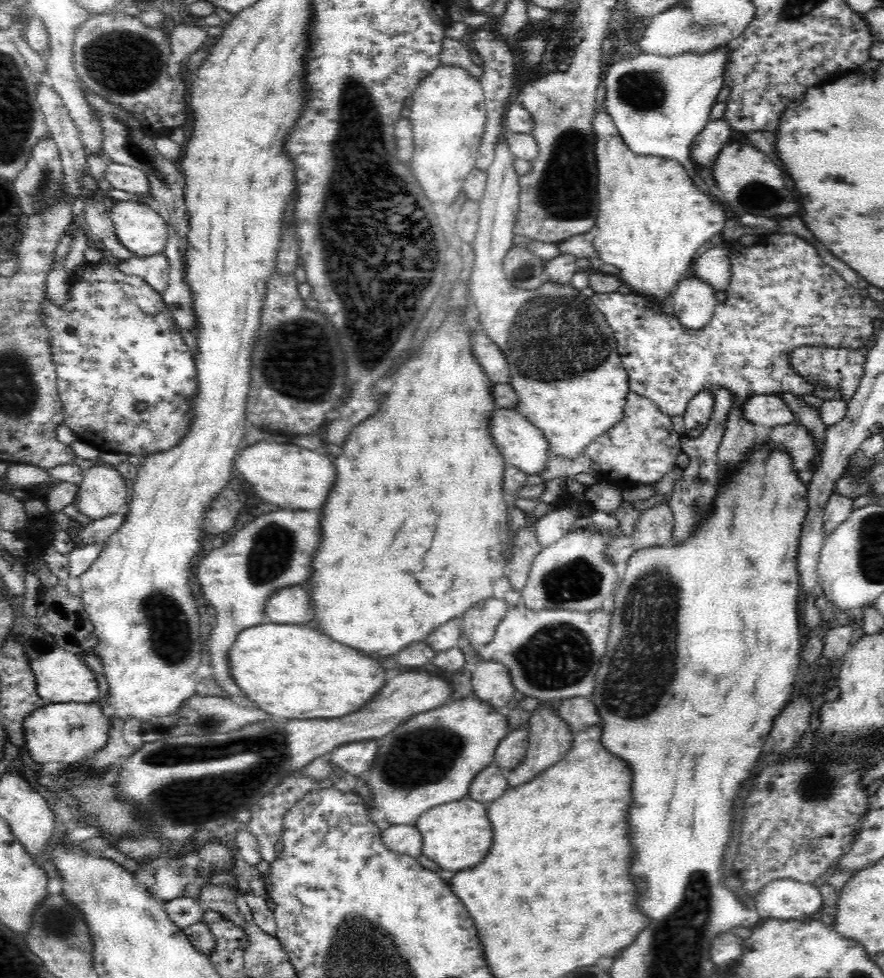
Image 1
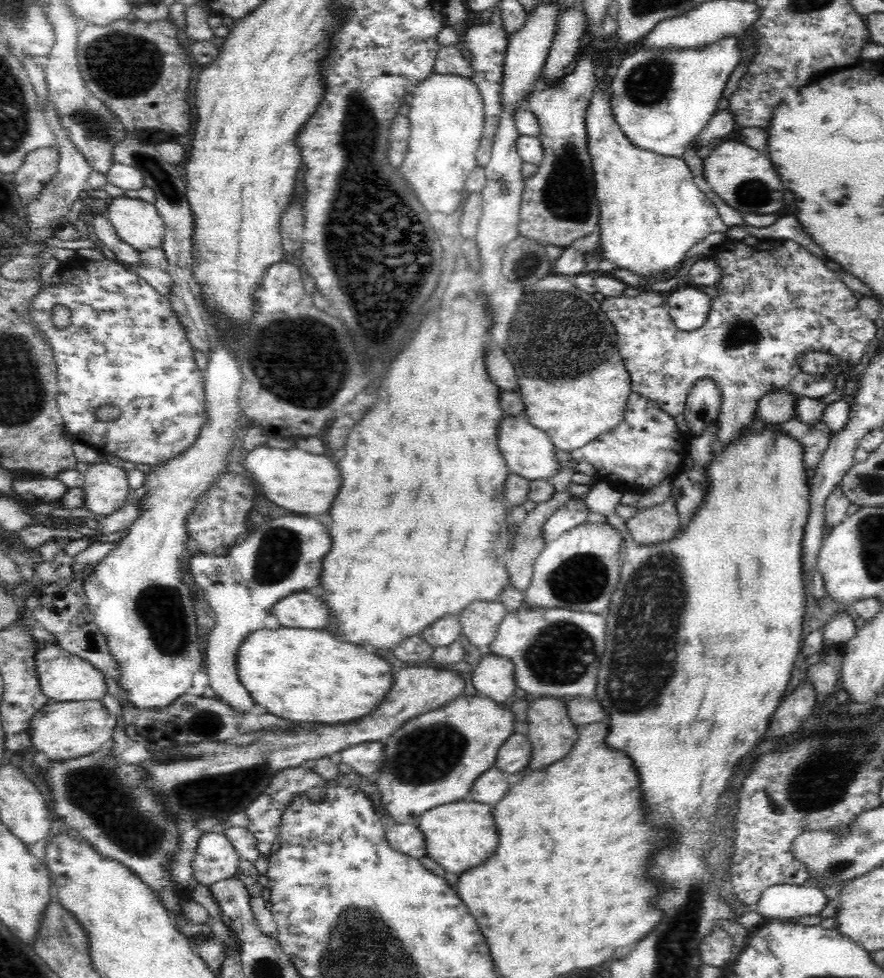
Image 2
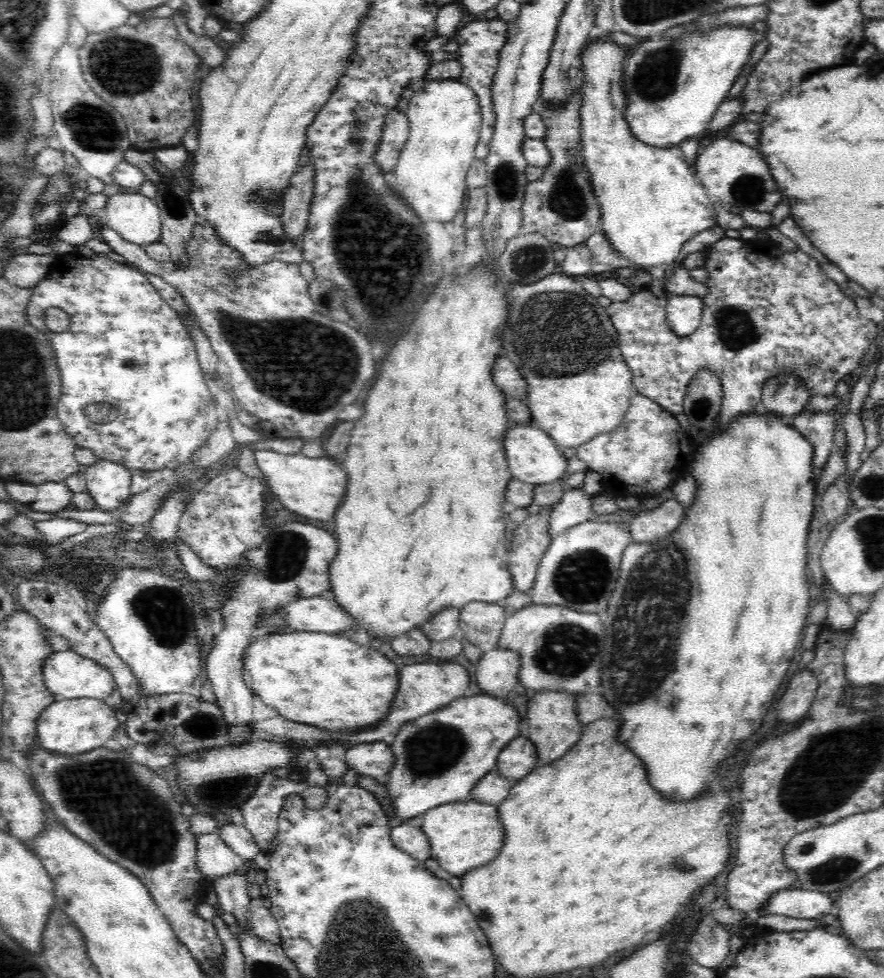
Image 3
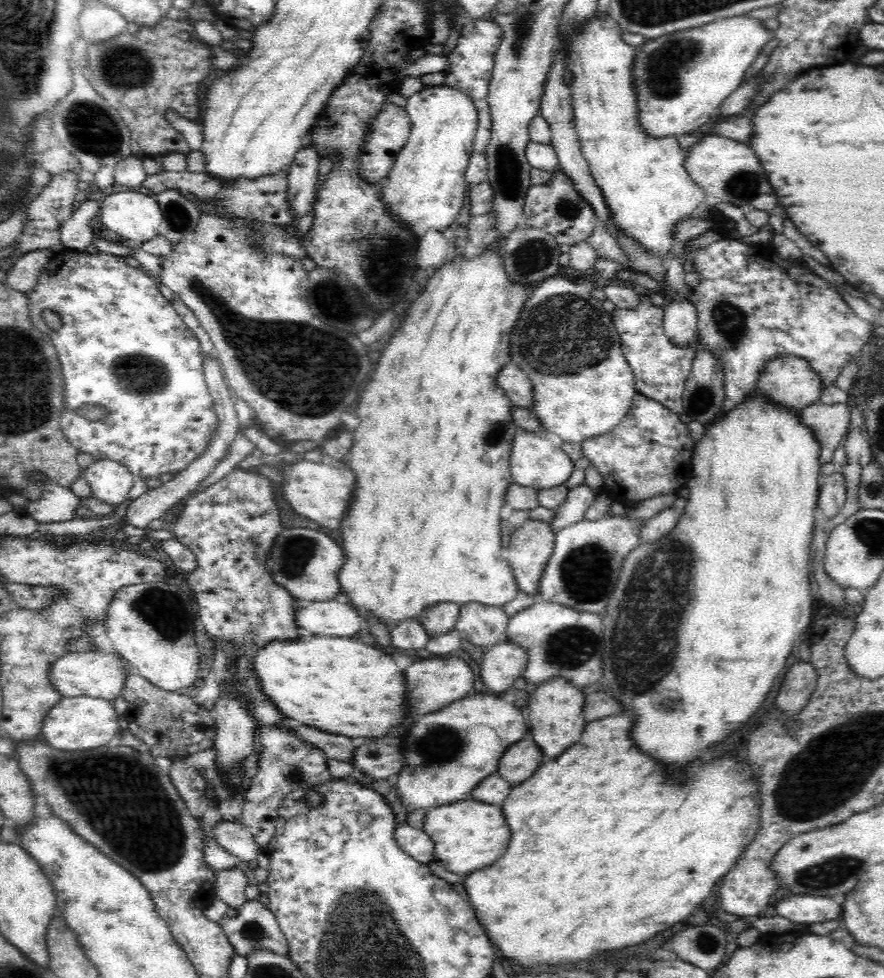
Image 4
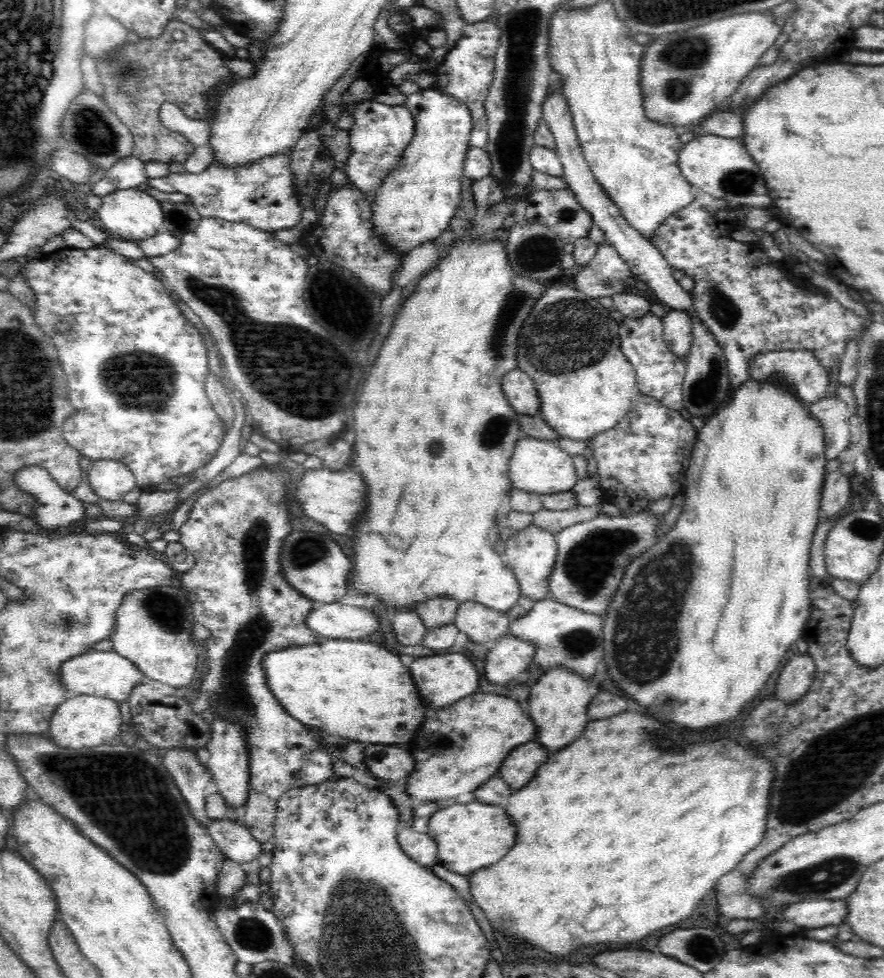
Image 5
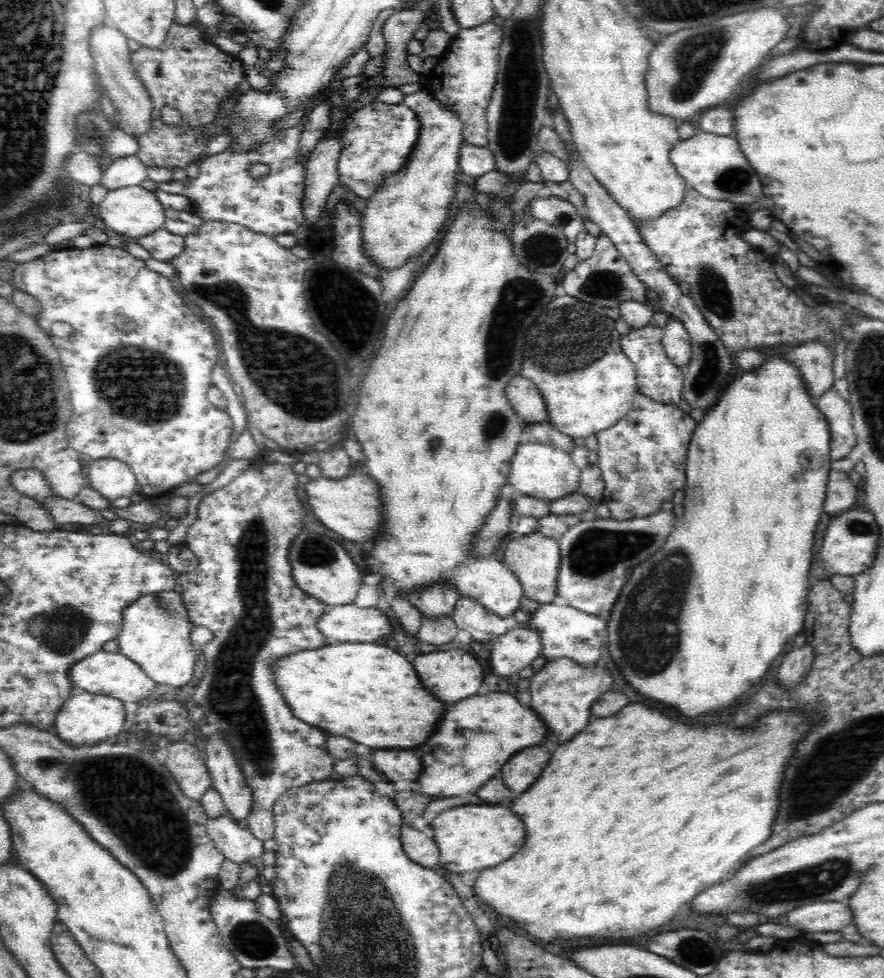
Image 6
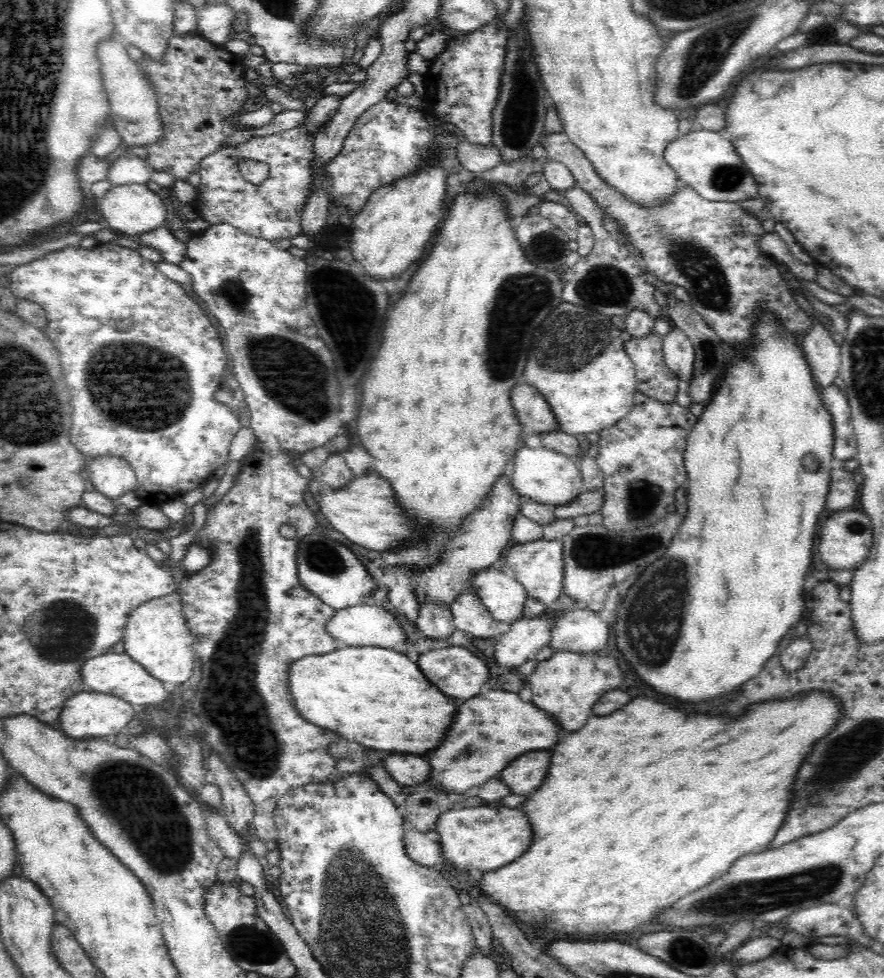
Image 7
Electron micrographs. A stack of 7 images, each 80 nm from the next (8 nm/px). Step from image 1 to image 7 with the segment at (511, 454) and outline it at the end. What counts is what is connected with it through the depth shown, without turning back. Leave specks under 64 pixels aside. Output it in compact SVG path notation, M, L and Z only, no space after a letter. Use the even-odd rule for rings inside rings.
M523 445L515 452L510 464L511 484L524 499L551 504L554 507L566 506L577 500L584 492L579 463L575 457L547 448L530 448Z

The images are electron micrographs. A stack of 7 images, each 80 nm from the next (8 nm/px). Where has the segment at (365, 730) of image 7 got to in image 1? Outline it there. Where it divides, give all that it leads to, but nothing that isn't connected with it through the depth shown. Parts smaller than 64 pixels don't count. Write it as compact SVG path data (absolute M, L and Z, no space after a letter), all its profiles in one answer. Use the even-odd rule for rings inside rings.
M266 623L245 628L230 648L232 676L256 706L277 721L288 719L338 718L360 710L384 688L386 672L372 655L336 642L328 635L306 625Z

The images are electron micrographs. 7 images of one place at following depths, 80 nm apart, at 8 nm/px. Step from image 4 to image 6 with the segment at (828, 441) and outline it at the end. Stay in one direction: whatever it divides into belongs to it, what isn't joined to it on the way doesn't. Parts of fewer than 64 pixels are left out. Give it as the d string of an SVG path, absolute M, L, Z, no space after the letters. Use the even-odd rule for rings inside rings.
M830 388L814 400L816 408L828 421L831 439L831 458L845 458L852 448L857 447L856 433L853 429L853 412L846 401L834 388Z

